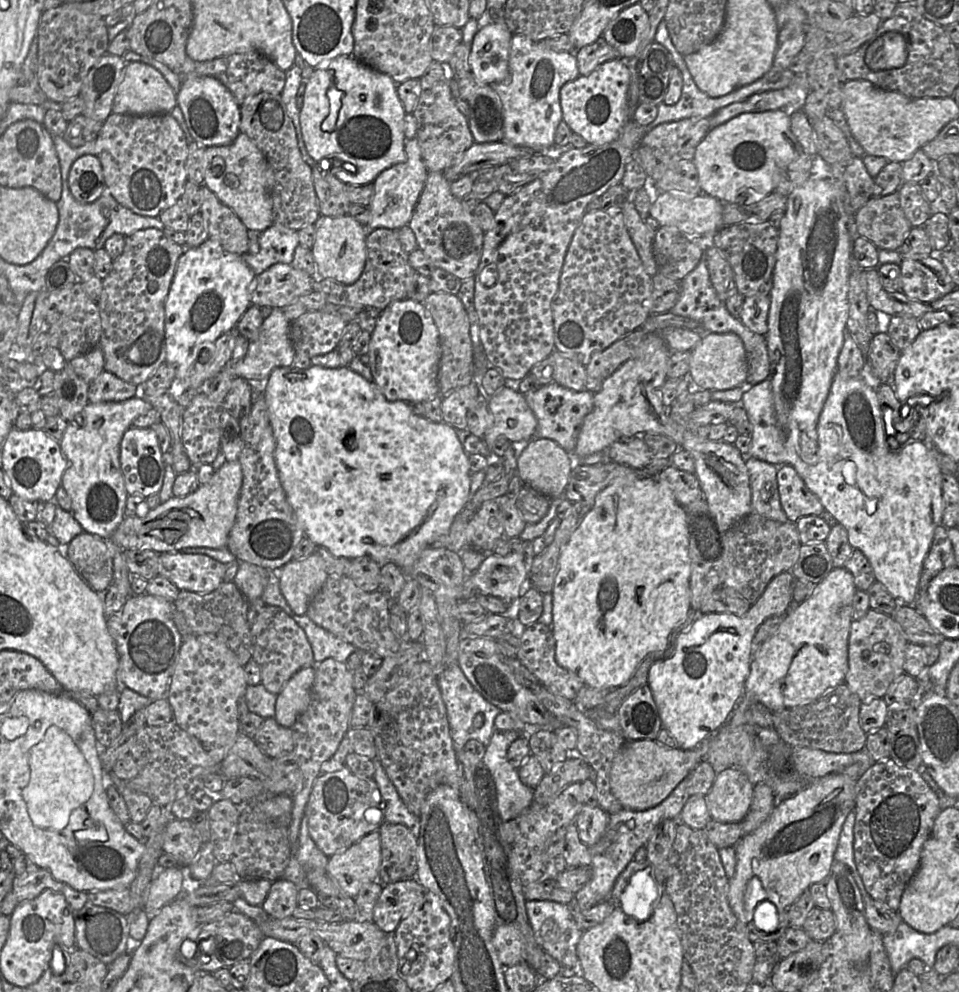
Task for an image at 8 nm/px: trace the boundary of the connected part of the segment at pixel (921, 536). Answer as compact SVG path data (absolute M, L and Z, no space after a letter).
M838 373L834 375L827 399L823 405L817 422L817 461L814 464L808 464L802 458L802 451L800 447L797 452L797 450L791 444L791 438L787 438L785 432L783 432L778 426L775 416L771 382L768 378L758 383L757 385L747 387L747 389L742 395L740 405L746 411L749 421L751 422L753 427L750 449L746 455L743 455L744 460L746 461L746 459L754 457L759 460L774 464L777 467L781 465L791 465L792 467L794 467L800 477L804 480L809 490L819 498L825 510L829 511L838 521L838 523L845 527L851 546L856 550L860 550L867 557L870 565L873 568L876 581L879 581L884 585L886 590L892 595L892 597L898 602L898 604L913 605L916 599L916 592L921 572L923 570L924 559L927 556L931 547L936 527L942 525L943 515L943 473L938 465L937 460L932 456L929 442L922 442L915 439L907 439L904 443L899 443L897 435L893 434L891 430L892 428L890 428L890 423L889 425L887 425L884 421L883 412L881 410L875 386L865 376L847 378L841 377L840 375L838 375Z

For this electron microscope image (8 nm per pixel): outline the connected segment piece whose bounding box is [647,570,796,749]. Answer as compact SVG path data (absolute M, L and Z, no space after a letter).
M784 571L774 577L770 583L767 585L763 595L758 599L758 601L751 605L749 611L743 616L737 616L731 613L703 613L703 616L695 621L691 628L686 629L685 631L679 631L676 636L676 644L674 651L667 655L664 658L654 660L650 665L648 672L647 683L651 689L654 701L658 708L658 712L661 718L662 726L666 728L676 739L678 747L681 749L691 749L695 747L699 742L704 738L716 735L718 729L722 727L732 716L732 713L735 707L738 705L740 699L744 694L744 686L746 680L750 674L751 662L752 662L752 648L753 648L753 639L756 634L758 627L768 618L774 615L786 614L792 607L792 593L793 586L796 578L793 576L792 571Z

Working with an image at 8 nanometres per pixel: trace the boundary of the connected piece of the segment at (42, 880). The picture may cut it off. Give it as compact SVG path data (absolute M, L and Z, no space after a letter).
M39 868L29 874L15 876L12 892L20 903L35 899L45 889L61 892L64 885L65 883L56 880L49 870Z

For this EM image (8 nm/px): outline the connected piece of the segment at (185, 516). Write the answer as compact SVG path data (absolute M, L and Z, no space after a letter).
M238 460L226 461L210 481L199 485L195 492L185 497L173 496L150 509L144 517L124 517L110 539L123 550L151 549L157 553L180 552L188 547L226 548L236 519L241 485L241 464Z

